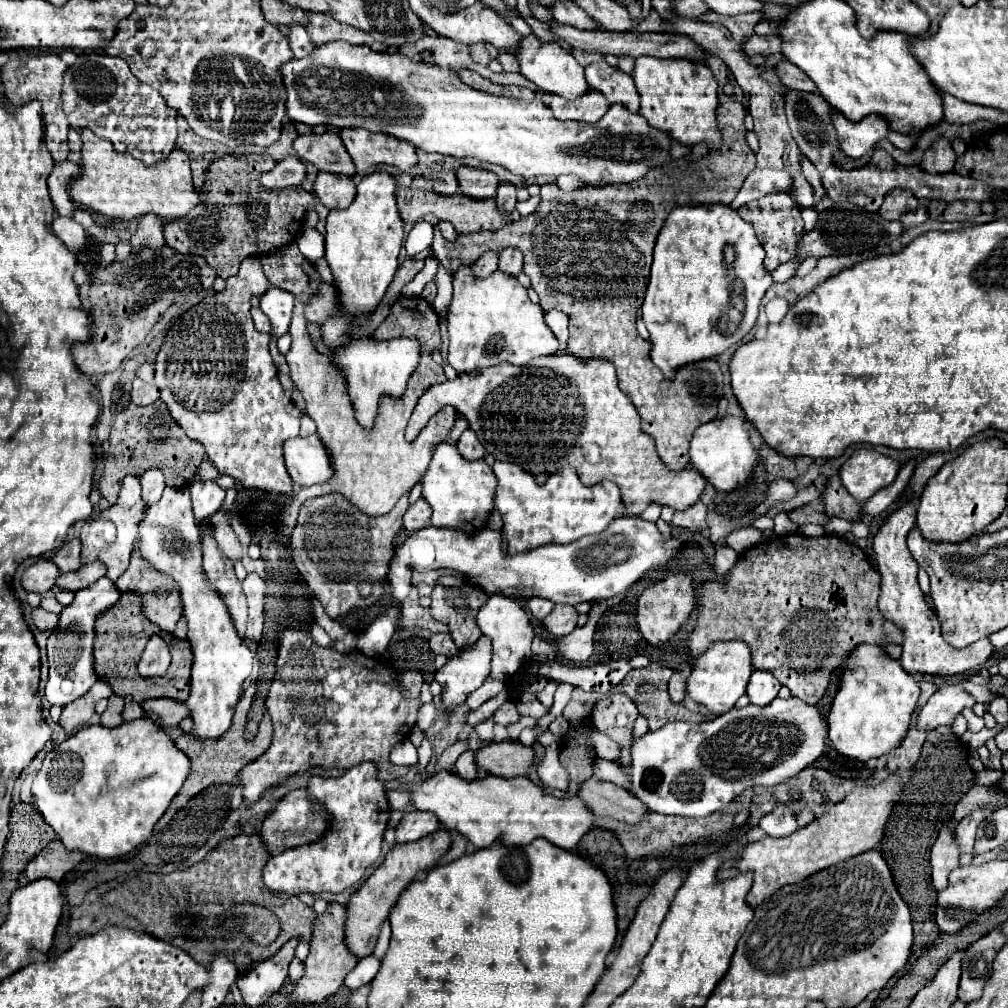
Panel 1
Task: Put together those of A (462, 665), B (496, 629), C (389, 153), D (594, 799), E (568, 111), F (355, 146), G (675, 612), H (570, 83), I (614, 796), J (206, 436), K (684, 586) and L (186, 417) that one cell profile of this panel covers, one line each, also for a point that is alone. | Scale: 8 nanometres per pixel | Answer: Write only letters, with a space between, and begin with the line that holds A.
A
B
C F
D I
E
G K
H
J L

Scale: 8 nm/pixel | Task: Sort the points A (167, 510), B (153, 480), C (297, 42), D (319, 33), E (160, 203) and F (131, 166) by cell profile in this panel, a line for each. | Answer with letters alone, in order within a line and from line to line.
A
B
C
D
E F

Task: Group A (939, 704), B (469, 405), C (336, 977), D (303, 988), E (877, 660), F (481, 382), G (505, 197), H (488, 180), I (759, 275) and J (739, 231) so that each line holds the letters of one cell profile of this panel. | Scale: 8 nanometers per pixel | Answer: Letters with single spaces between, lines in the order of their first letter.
A
B F
C D
E
G
H
I J

